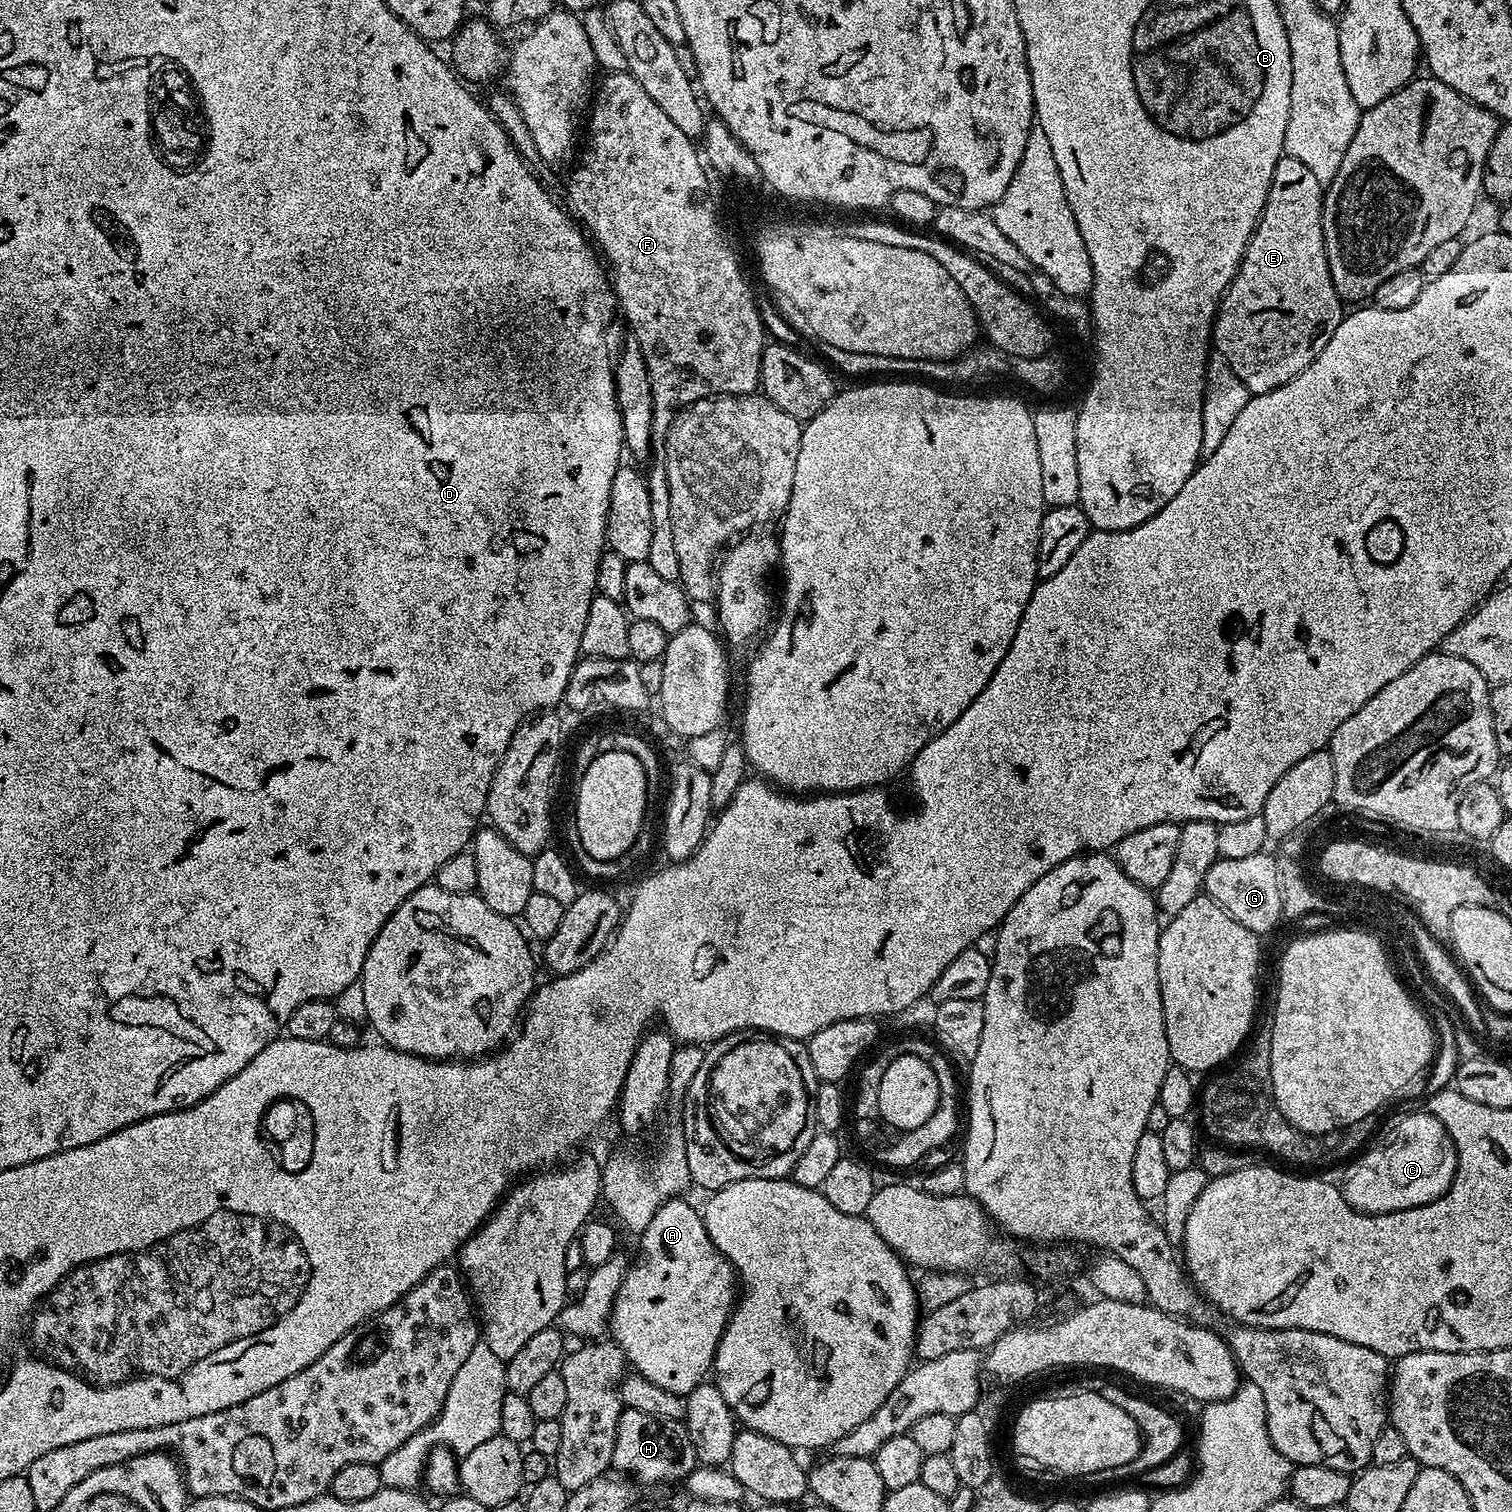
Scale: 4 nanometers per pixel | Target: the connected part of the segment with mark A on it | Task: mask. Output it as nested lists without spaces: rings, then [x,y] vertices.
[[[673,1198],[667,1200],[654,1218],[650,1218],[650,1226],[646,1226],[646,1230],[642,1233],[644,1240],[640,1244],[640,1253],[637,1254],[636,1260],[631,1261],[630,1267],[622,1278],[622,1286],[616,1294],[616,1300],[612,1303],[612,1312],[610,1315],[610,1336],[611,1339],[624,1351],[624,1359],[642,1378],[646,1378],[654,1386],[658,1386],[667,1392],[673,1392],[679,1396],[685,1397],[690,1390],[694,1390],[699,1384],[705,1383],[704,1376],[713,1371],[714,1361],[716,1359],[716,1347],[722,1338],[724,1328],[728,1324],[728,1318],[732,1315],[734,1301],[738,1296],[738,1277],[732,1271],[732,1263],[725,1258],[719,1250],[714,1246],[714,1242],[710,1238],[710,1234],[704,1225],[704,1217],[699,1211],[696,1212],[687,1204],[686,1201],[680,1200],[684,1198]]]

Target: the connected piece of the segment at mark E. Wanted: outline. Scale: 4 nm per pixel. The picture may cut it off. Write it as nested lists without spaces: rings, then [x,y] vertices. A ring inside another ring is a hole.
[[[1283,155],[1236,277],[1220,297],[1211,343],[1251,395],[1266,394],[1290,382],[1322,350],[1346,315],[1334,290],[1324,249],[1324,188],[1296,157]]]

